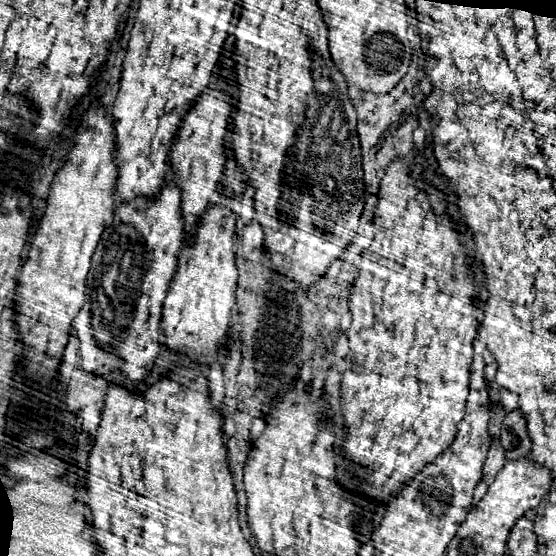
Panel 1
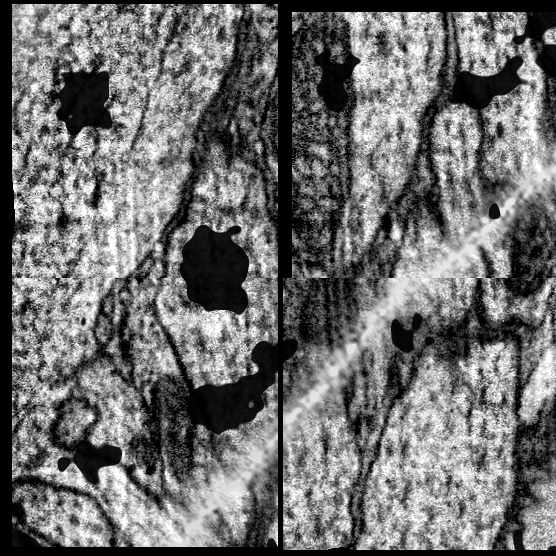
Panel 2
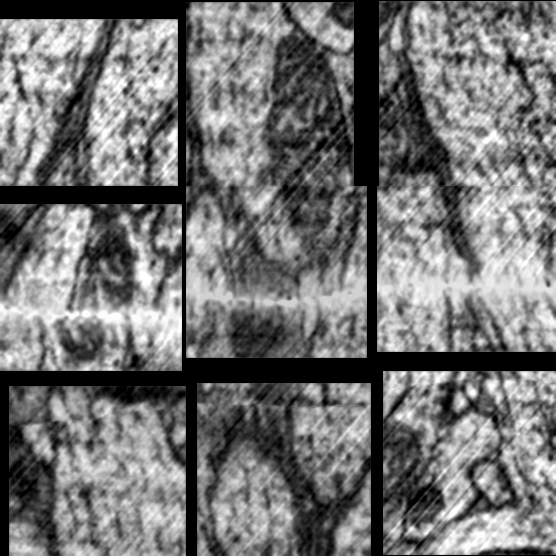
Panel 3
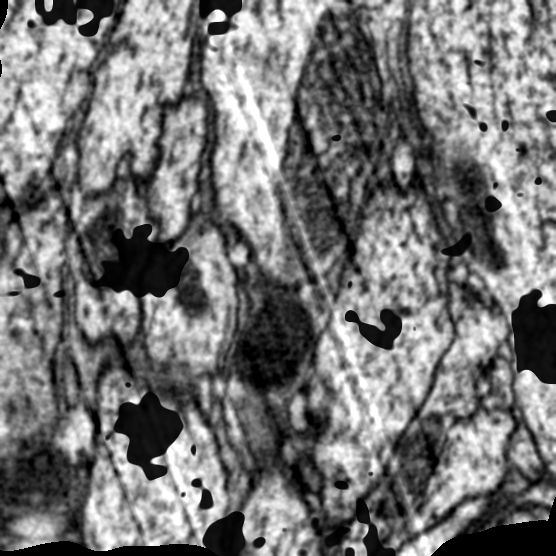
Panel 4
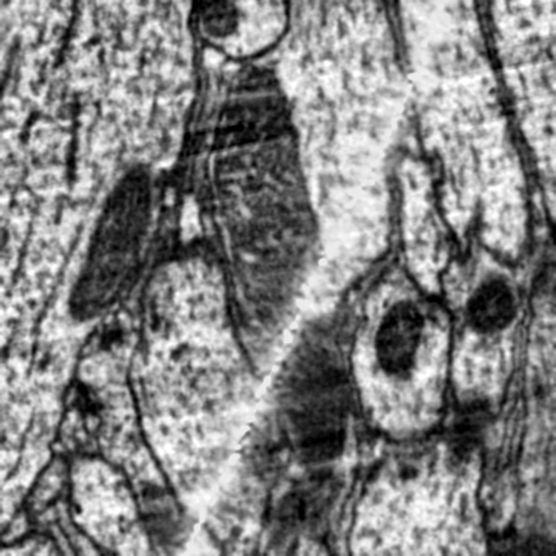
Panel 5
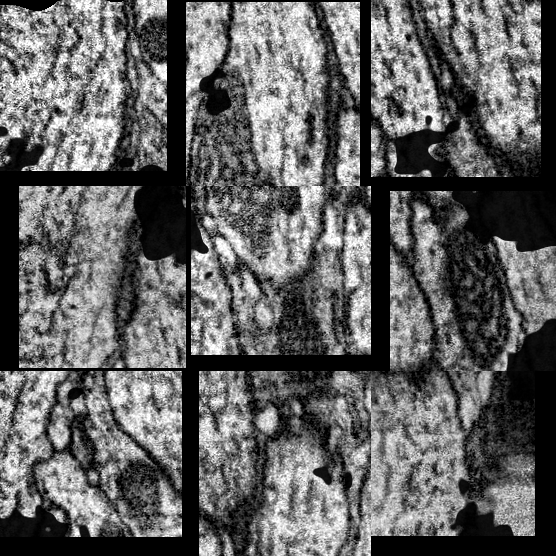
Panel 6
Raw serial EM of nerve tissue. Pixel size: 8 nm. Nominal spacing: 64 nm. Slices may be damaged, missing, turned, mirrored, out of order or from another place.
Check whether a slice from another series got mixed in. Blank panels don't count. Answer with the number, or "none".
none

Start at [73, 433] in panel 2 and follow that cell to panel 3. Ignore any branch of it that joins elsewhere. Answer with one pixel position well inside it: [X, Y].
[486, 476]

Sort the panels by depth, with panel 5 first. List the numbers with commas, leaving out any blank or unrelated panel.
5, 4, 2, 3, 6, 1

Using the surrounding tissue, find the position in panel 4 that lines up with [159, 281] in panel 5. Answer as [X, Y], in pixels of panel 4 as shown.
[427, 237]

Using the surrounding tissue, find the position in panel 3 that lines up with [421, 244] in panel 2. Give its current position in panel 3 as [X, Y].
[206, 255]

